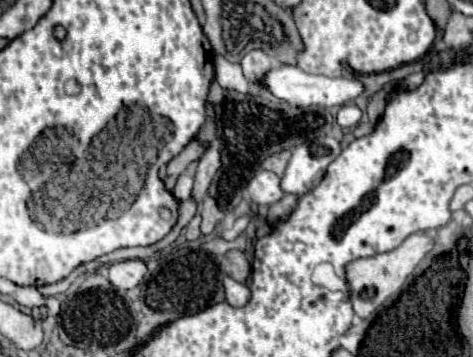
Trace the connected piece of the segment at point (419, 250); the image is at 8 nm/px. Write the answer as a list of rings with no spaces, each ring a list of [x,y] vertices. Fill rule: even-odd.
[[[444,226],[412,234],[398,248],[394,248],[392,252],[376,254],[376,256],[370,256],[370,258],[358,258],[358,260],[354,260],[346,266],[346,278],[350,282],[352,306],[354,306],[354,312],[360,318],[366,318],[366,314],[376,310],[388,296],[392,296],[396,290],[400,290],[400,286],[414,272],[418,262],[422,262],[422,258],[434,248],[434,240],[428,236],[428,233],[438,232],[440,228],[444,228]]]

